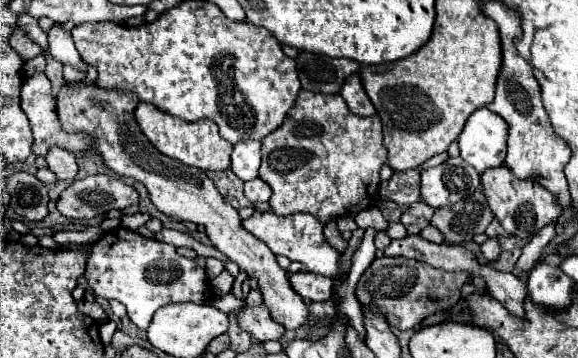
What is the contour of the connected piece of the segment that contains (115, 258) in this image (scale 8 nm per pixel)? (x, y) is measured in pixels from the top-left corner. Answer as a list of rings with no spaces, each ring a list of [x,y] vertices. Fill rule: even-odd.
[[[124,226],[104,232],[100,240],[92,244],[68,244],[62,250],[86,252],[86,272],[84,278],[92,292],[106,300],[118,300],[126,306],[128,318],[142,330],[152,322],[152,316],[162,306],[174,302],[198,302],[208,300],[210,286],[206,282],[206,270],[196,260],[188,260],[176,252],[174,246],[146,238]]]

